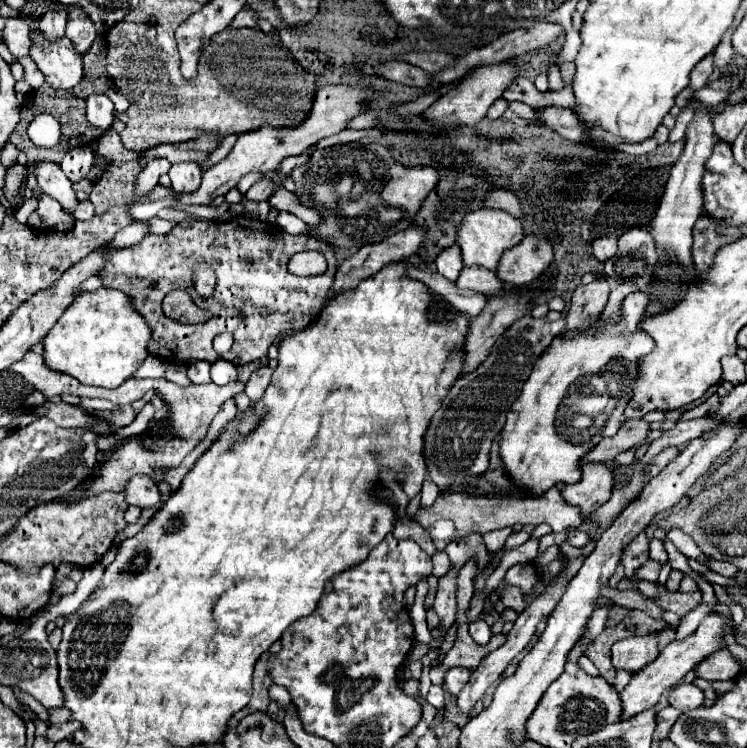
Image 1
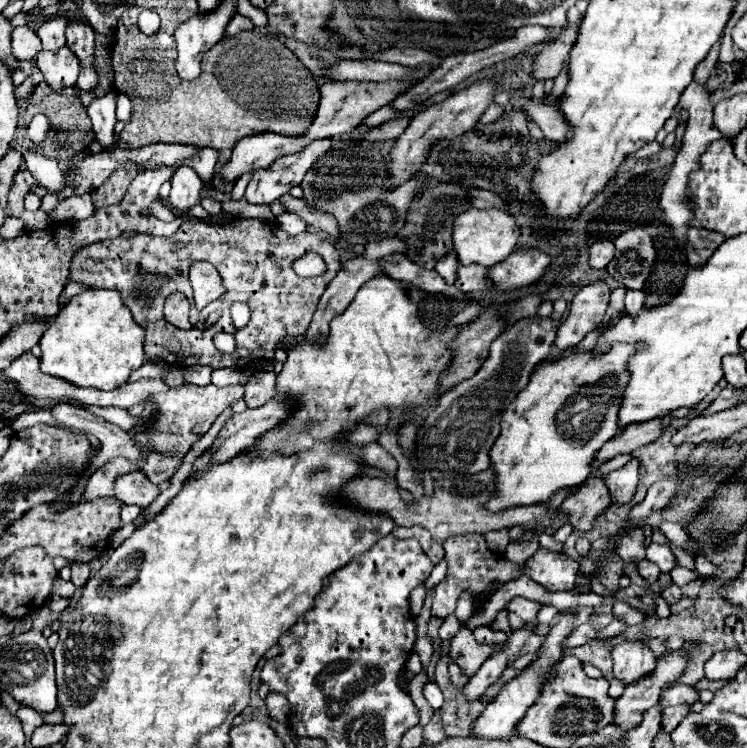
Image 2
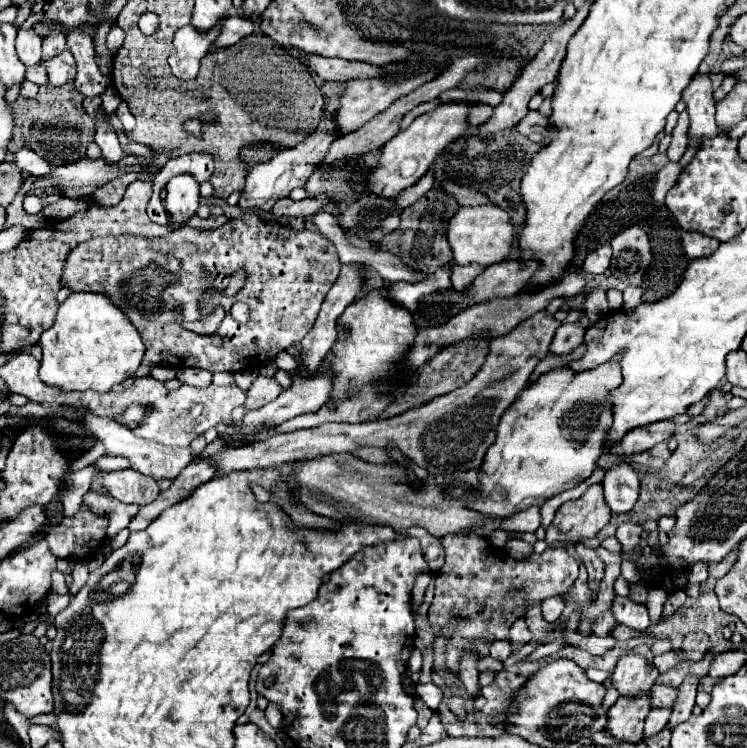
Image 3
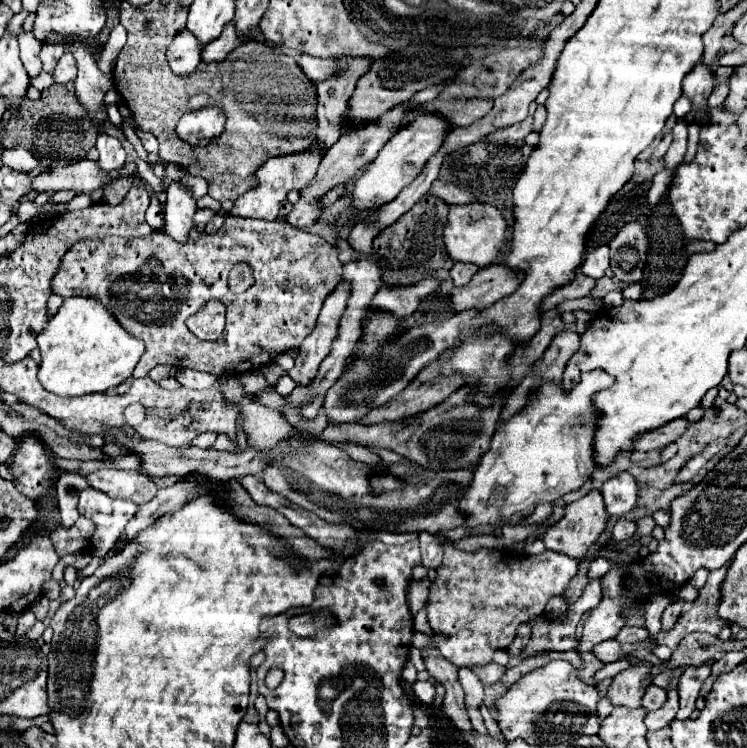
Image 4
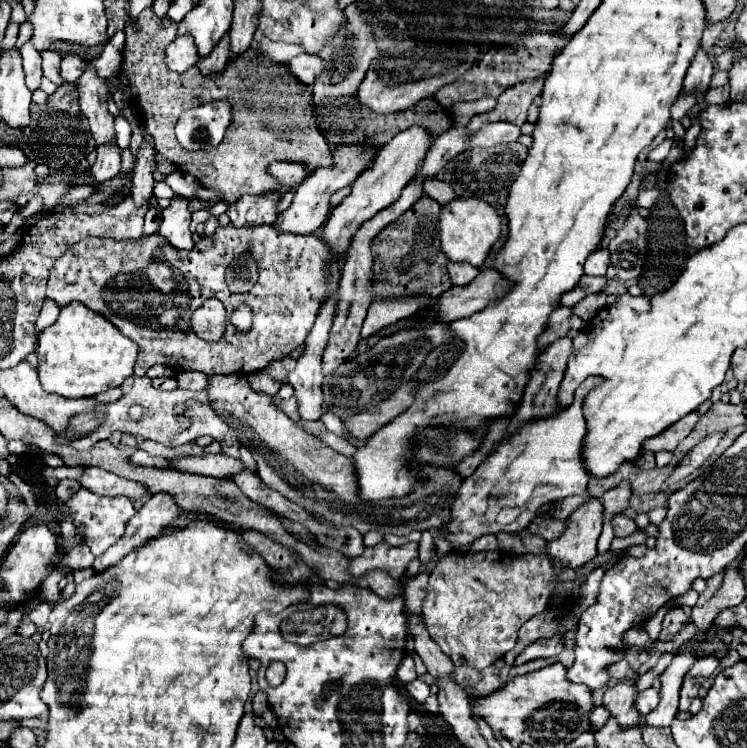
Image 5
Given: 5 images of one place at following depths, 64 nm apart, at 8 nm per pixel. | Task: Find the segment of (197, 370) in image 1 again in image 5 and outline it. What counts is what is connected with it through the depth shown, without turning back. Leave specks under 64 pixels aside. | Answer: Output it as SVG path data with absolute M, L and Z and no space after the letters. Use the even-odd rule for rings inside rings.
M178 372L176 382L178 382L178 388L192 390L192 392L200 392L208 386L206 374L202 374L202 372Z

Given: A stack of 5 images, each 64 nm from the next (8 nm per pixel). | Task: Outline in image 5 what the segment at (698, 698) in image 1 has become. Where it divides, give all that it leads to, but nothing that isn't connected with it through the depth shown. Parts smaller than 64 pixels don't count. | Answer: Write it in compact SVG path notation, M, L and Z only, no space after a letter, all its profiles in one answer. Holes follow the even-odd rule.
M648 688L648 690L644 690L644 692L640 692L640 694L636 696L634 706L636 706L636 710L638 710L642 716L646 716L646 714L650 714L650 712L656 708L658 702L660 702L660 694L656 692L656 688Z

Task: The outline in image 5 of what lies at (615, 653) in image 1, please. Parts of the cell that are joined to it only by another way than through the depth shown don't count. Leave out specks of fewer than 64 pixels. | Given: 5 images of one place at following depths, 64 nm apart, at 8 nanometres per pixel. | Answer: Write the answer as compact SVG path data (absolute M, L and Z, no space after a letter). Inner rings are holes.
M622 680L616 686L608 688L602 700L602 706L616 718L620 728L632 728L632 724L640 724L642 718L634 708L636 700L636 684L632 680Z

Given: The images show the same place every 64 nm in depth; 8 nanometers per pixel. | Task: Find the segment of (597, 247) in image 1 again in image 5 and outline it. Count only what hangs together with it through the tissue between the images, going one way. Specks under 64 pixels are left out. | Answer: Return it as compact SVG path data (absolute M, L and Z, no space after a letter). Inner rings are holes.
M600 248L600 250L596 250L594 254L588 256L588 260L586 260L586 264L584 264L584 272L590 274L590 276L606 276L608 264L610 264L608 250Z

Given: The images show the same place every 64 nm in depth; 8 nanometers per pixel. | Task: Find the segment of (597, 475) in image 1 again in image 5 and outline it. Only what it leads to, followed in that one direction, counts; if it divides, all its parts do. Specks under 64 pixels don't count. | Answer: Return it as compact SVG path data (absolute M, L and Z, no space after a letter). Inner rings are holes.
M594 498L592 502L572 512L568 520L568 528L558 540L548 542L548 556L550 560L554 560L554 570L562 570L562 568L574 570L588 564L592 558L596 558L596 542L598 542L600 532L602 532L602 504L598 498Z

